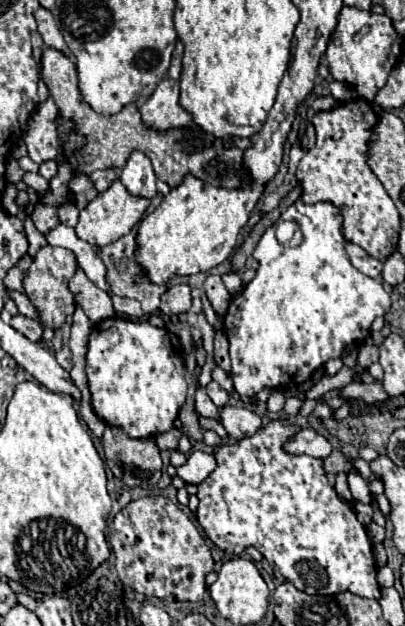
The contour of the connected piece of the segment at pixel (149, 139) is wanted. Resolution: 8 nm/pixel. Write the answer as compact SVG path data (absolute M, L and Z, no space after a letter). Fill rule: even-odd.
M44 46L42 50L42 78L50 90L50 96L54 98L56 106L58 106L58 114L64 120L74 122L74 130L76 134L84 136L84 146L76 152L72 152L70 156L60 158L60 170L58 176L50 180L50 192L48 196L42 200L46 204L62 204L68 198L68 182L76 176L76 174L92 174L94 170L100 168L112 168L112 166L124 166L130 152L132 150L142 150L154 166L154 172L160 180L164 180L170 188L178 186L184 176L190 172L196 178L202 178L204 182L210 182L214 186L222 186L222 188L238 188L240 180L244 178L244 168L242 168L242 150L236 148L234 144L228 144L208 136L204 130L200 130L200 126L194 124L194 130L190 126L186 128L172 128L172 130L154 130L150 126L146 126L140 118L140 112L136 108L136 104L128 104L124 106L118 114L112 116L102 116L98 112L94 112L80 96L78 90L78 74L76 74L76 64L64 56L62 52L58 52L56 48Z

